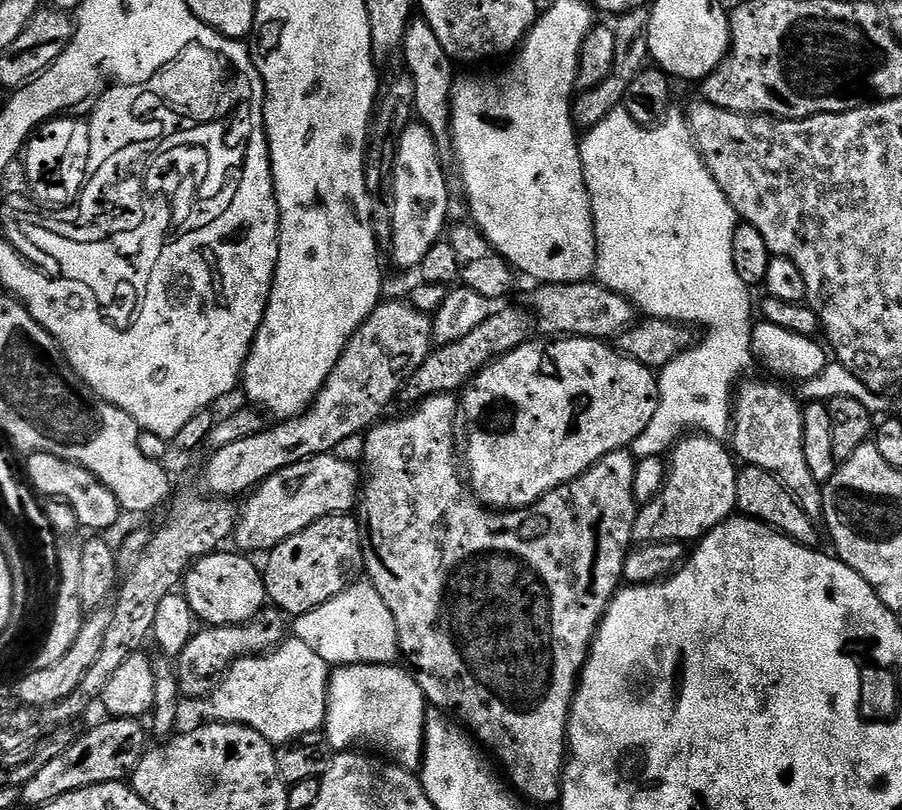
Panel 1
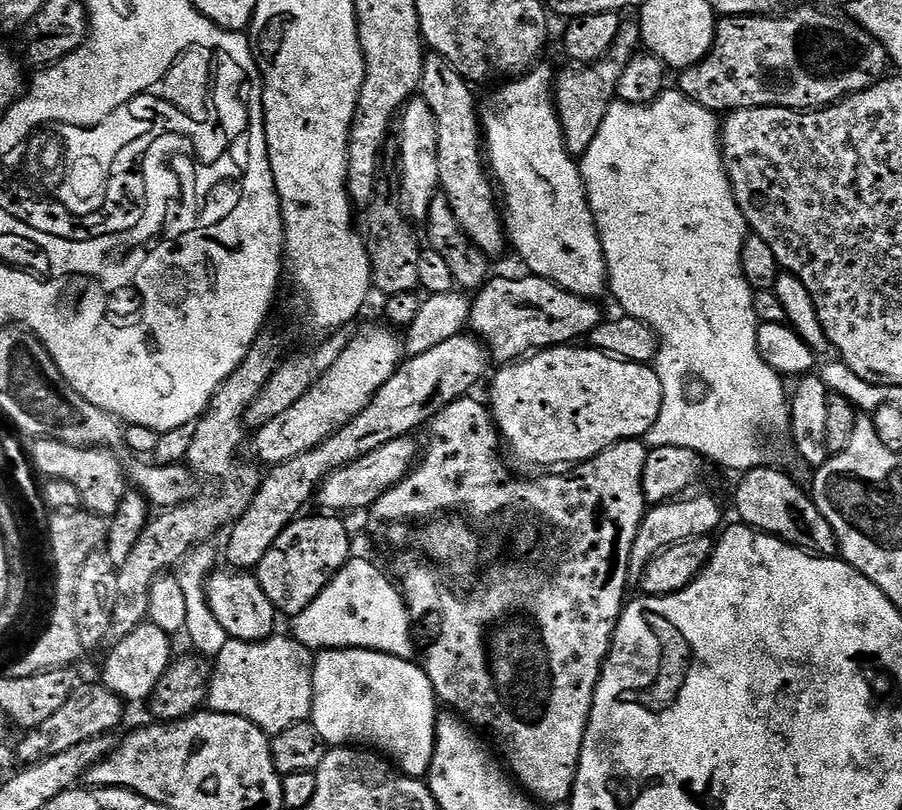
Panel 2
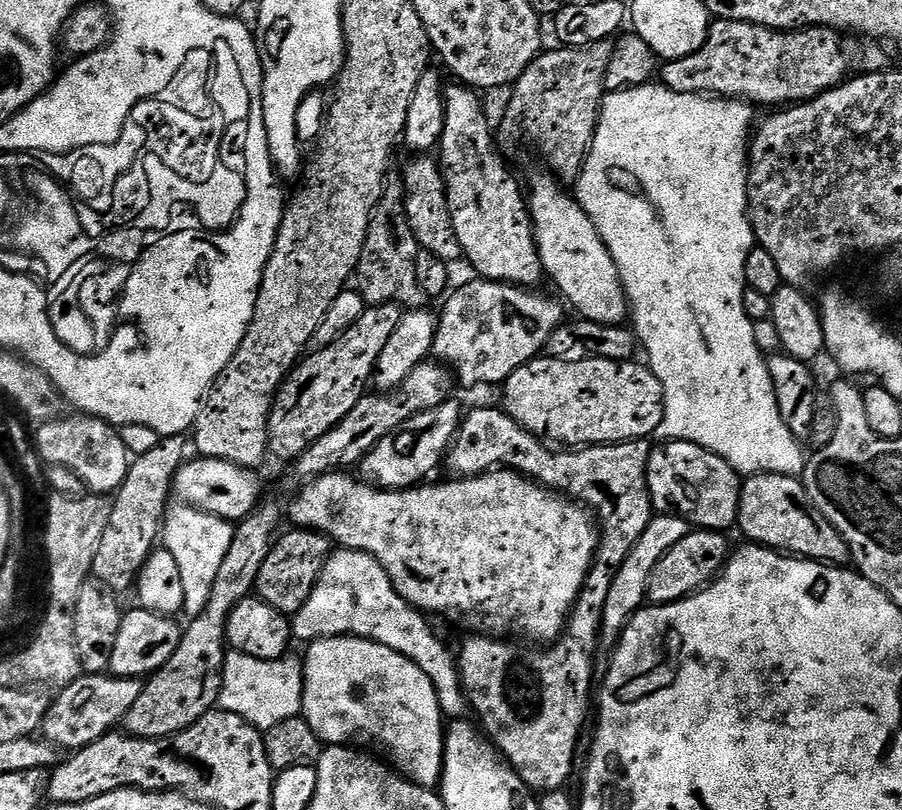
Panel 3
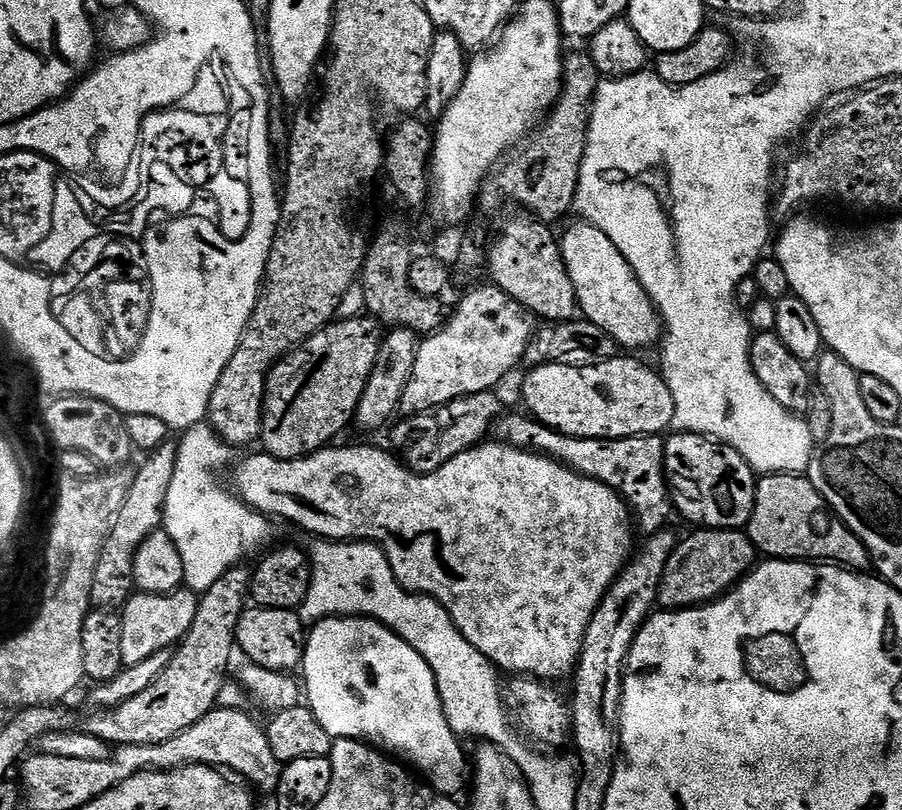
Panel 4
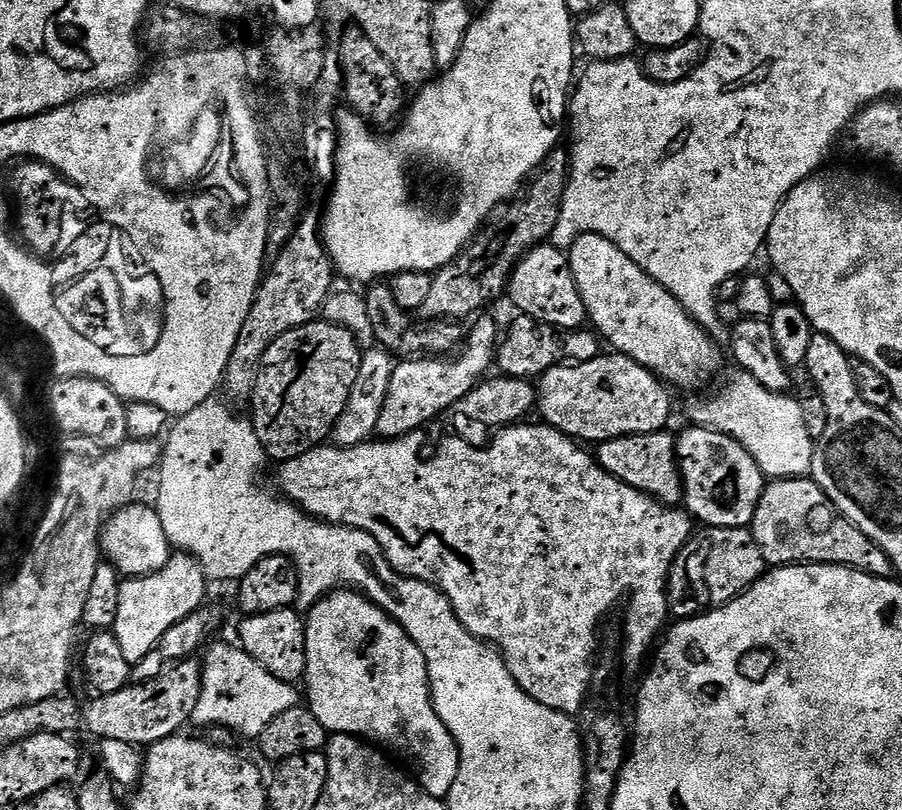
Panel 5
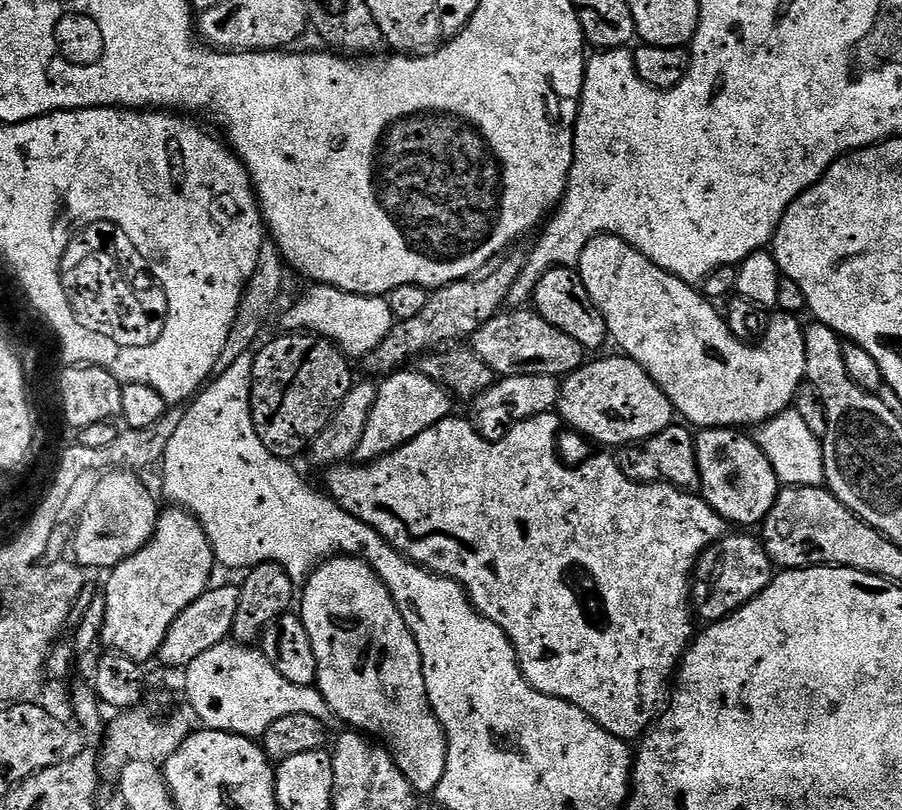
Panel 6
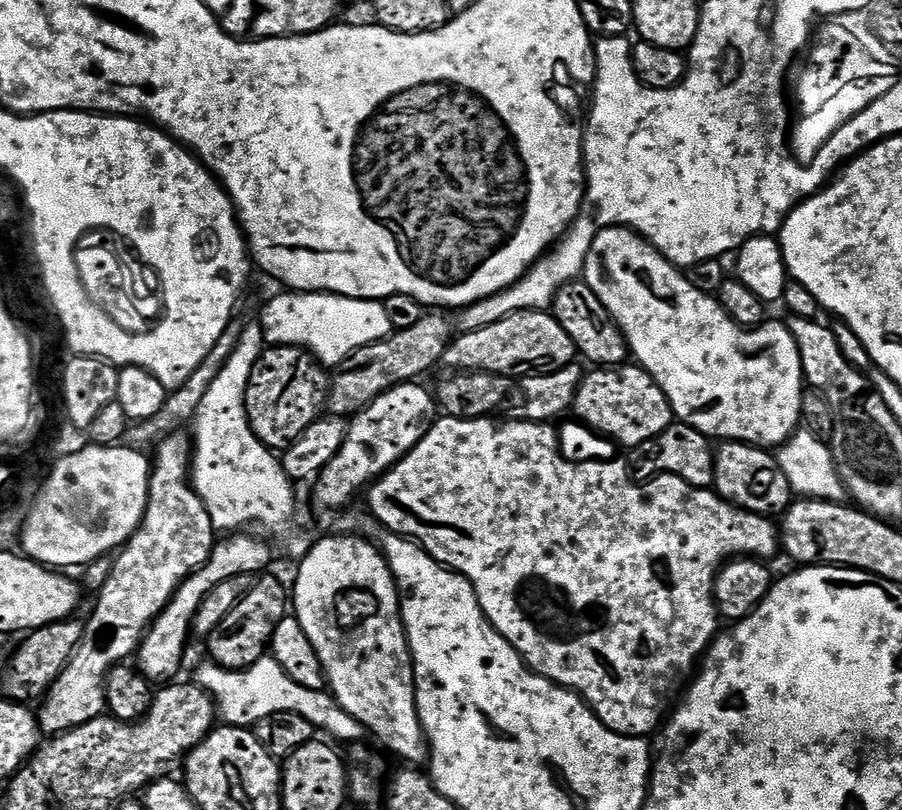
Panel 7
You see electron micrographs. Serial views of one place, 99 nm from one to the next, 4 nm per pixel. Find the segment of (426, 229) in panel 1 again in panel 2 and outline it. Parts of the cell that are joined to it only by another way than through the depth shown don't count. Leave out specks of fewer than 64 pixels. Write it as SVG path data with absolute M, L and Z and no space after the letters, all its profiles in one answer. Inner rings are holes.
M413 98L404 105L402 115L398 120L398 128L399 124L398 181L403 195L403 209L407 213L409 221L417 222L416 220L420 220L420 222L424 222L428 218L430 202L438 195L440 187L440 179L438 178L438 126L434 122L434 114L430 110L430 106L426 106L423 98Z

